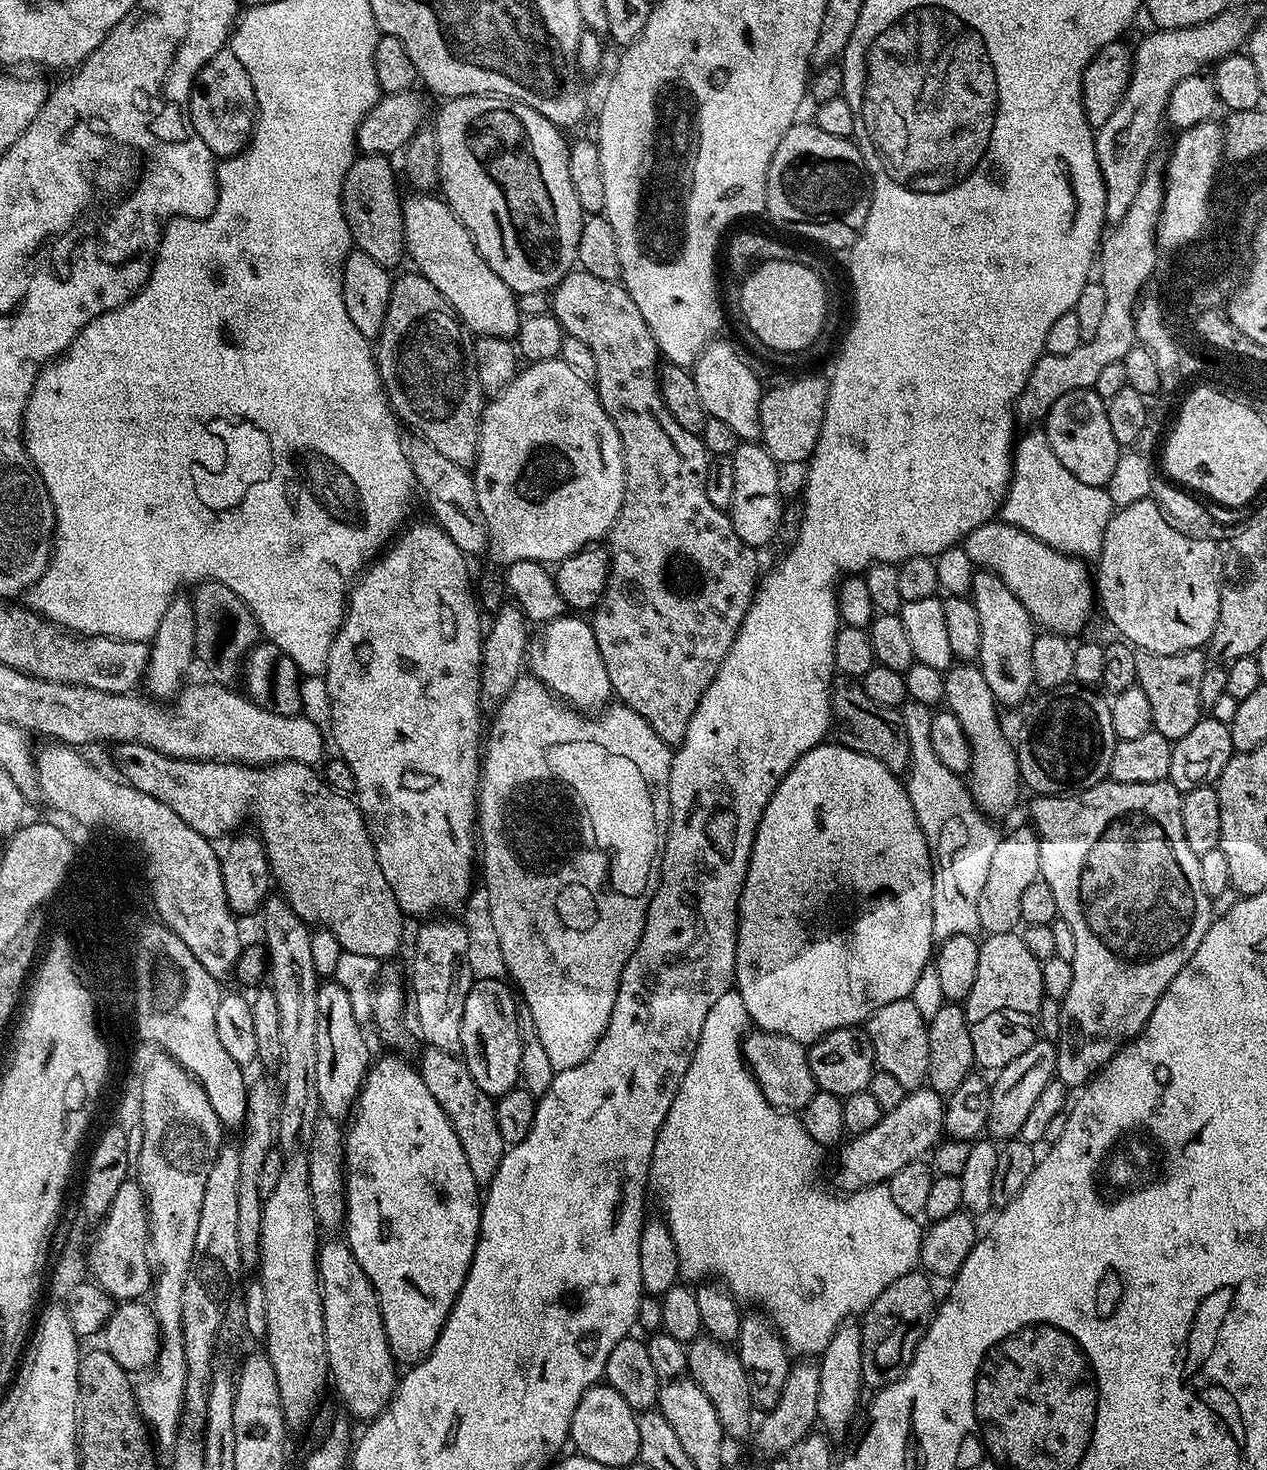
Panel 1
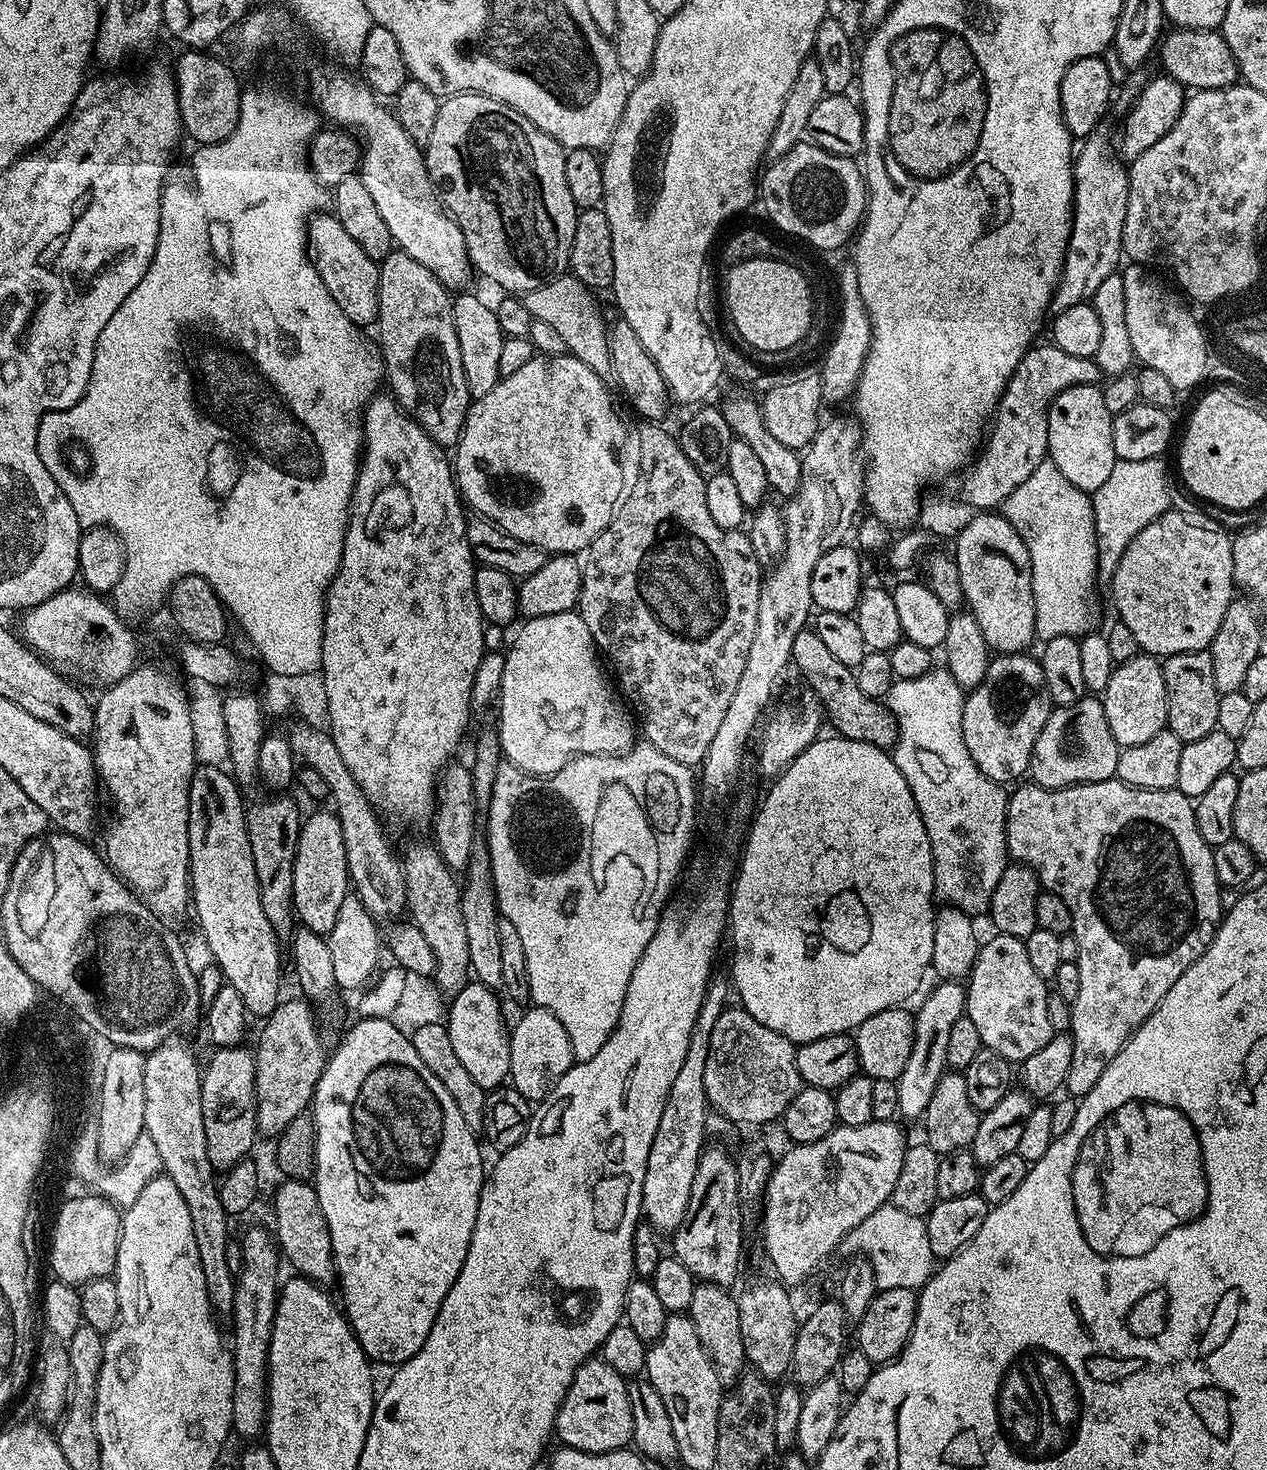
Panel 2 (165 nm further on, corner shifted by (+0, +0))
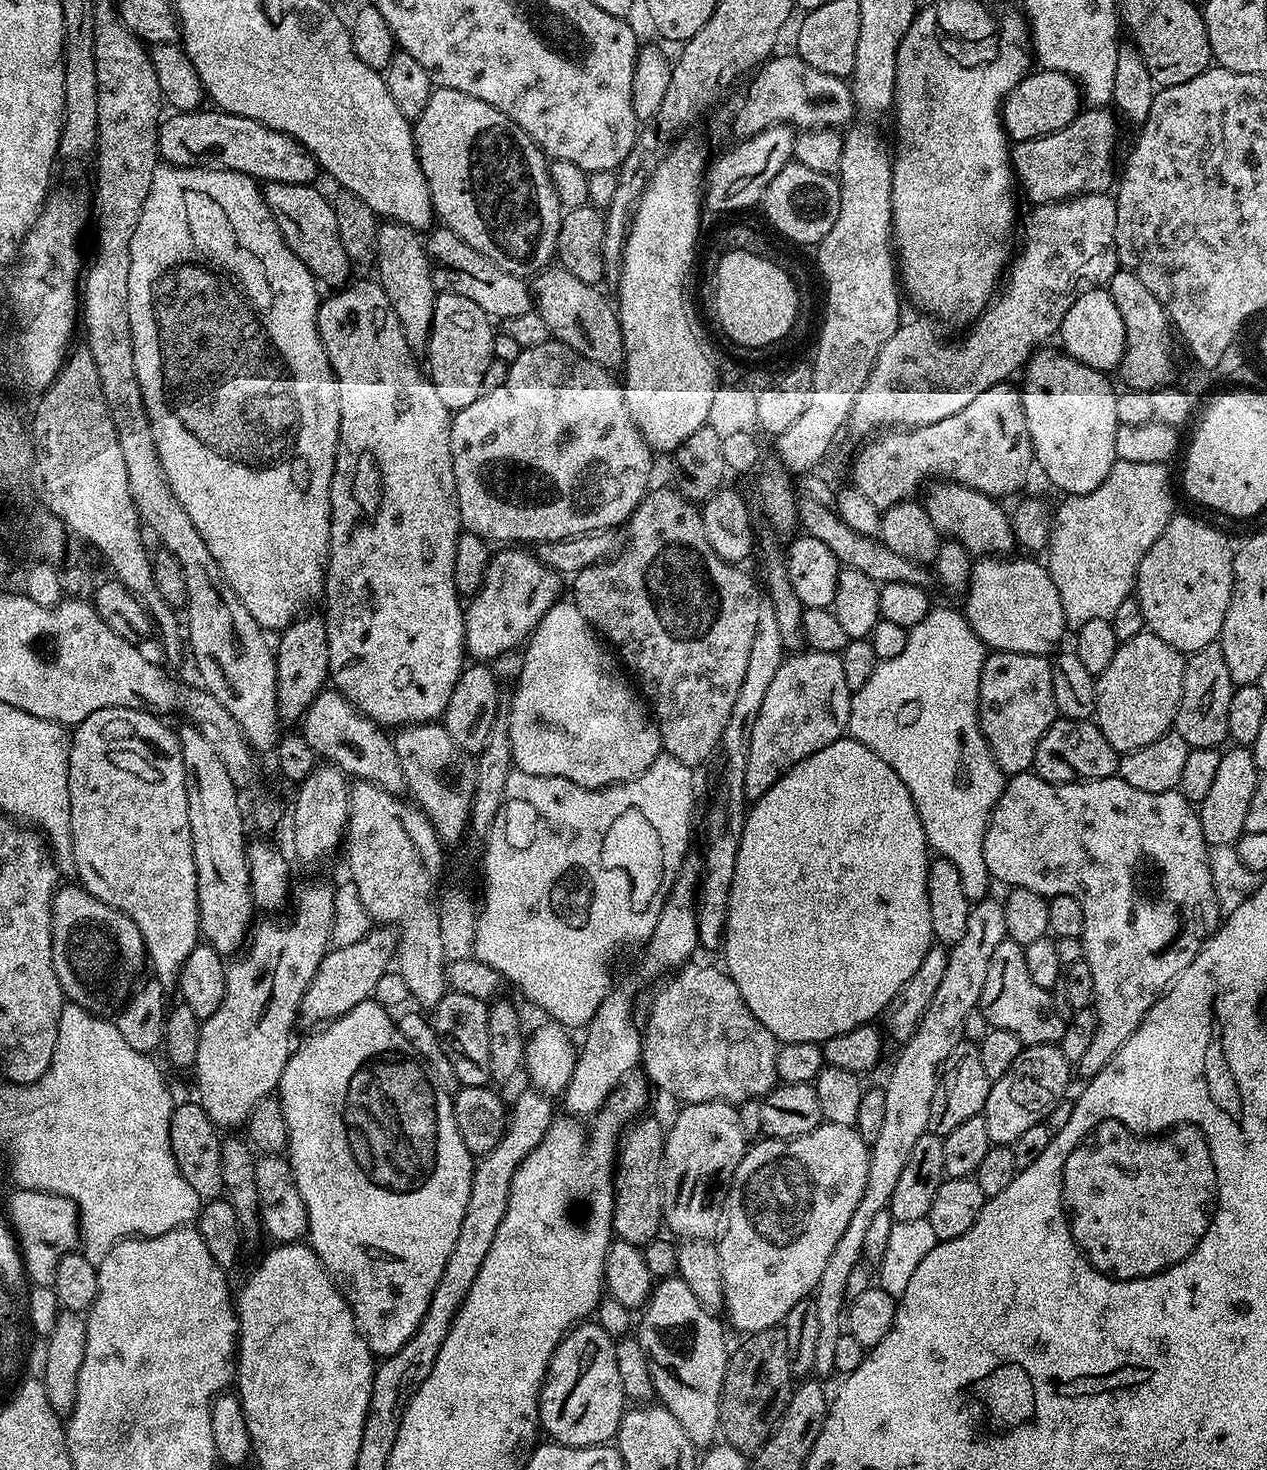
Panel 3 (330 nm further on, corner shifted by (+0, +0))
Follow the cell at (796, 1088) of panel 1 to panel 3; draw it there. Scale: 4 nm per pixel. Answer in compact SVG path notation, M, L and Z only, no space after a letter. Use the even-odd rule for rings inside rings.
M697 962L681 967L673 980L668 980L656 992L648 1008L648 1021L642 1024L640 1058L643 1075L653 1089L661 1088L684 1104L697 1104L707 1100L724 1100L728 1104L741 1105L747 1100L760 1100L777 1087L776 1050L778 1041L754 1014L742 998L738 986L727 971L703 968Z

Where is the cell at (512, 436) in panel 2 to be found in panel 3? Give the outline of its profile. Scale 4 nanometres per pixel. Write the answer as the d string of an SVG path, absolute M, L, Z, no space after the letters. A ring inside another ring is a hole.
M549 338L542 346L525 348L518 354L516 361L508 364L506 382L498 390L484 392L470 406L452 417L450 429L450 450L454 458L454 478L460 507L460 522L467 531L478 534L483 540L495 542L543 542L546 540L568 540L572 536L585 536L588 532L602 532L615 529L615 524L623 525L632 516L632 512L644 501L649 491L648 479L652 476L653 449L644 441L644 435L638 430L630 410L626 406L623 387L611 371L590 362L575 352L570 346Z

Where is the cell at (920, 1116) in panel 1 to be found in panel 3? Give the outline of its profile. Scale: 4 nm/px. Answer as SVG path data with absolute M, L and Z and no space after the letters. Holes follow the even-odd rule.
M827 1122L821 1123L810 1134L799 1136L793 1140L774 1140L771 1138L761 1139L759 1142L745 1151L742 1162L738 1170L732 1175L732 1186L728 1190L728 1207L726 1209L726 1223L722 1228L722 1235L718 1240L720 1250L720 1261L722 1262L722 1286L724 1287L724 1307L723 1311L728 1312L727 1323L737 1328L740 1334L751 1334L761 1332L767 1328L777 1327L802 1302L805 1298L811 1297L818 1286L818 1278L822 1278L822 1270L834 1251L834 1245L838 1243L838 1238L846 1231L846 1225L850 1223L850 1218L862 1198L862 1190L866 1190L866 1170L870 1170L870 1158L868 1153L870 1146L857 1134L855 1127L847 1128Z

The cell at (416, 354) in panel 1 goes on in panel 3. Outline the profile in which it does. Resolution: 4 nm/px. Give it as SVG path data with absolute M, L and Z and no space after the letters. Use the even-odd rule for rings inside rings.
M381 223L376 229L375 263L380 264L378 283L386 298L390 298L394 314L398 314L398 322L409 347L413 350L427 349L438 288L432 283L433 265L428 259L428 250L421 233L405 224Z

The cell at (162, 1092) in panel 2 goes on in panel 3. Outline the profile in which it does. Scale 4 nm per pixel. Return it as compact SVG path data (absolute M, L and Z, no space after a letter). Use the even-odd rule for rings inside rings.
M103 708L94 710L90 718L75 725L68 745L68 789L70 790L70 830L72 831L71 863L76 863L76 872L80 875L79 883L94 898L114 906L124 912L138 926L144 939L144 949L150 968L153 968L154 979L166 990L177 987L180 978L180 967L190 958L190 954L201 939L200 903L196 889L196 863L192 849L192 831L190 830L190 814L188 813L188 787L186 786L186 770L182 762L182 750L177 733L168 729L159 715L151 711L138 709Z

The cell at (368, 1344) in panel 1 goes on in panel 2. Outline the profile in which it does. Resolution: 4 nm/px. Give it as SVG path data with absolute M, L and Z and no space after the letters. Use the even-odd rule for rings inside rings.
M307 1180L283 1181L285 1184L276 1192L272 1200L272 1212L276 1215L274 1239L280 1249L281 1257L292 1263L292 1272L314 1280L321 1286L333 1283L336 1275L336 1263L332 1257L330 1230L322 1206L318 1206L318 1194ZM331 1282L331 1283L330 1283Z

